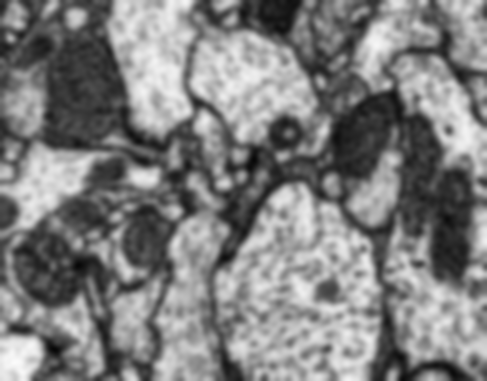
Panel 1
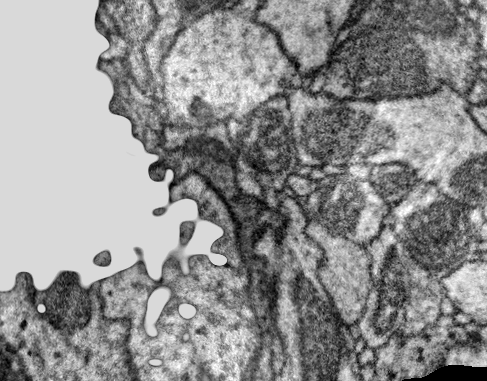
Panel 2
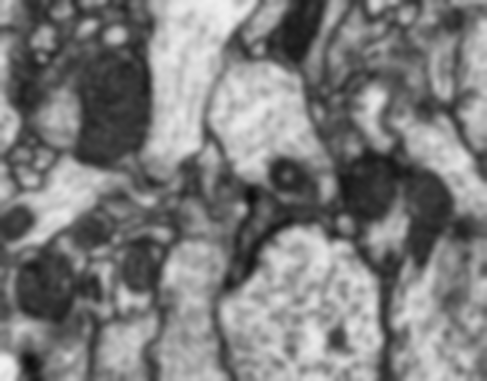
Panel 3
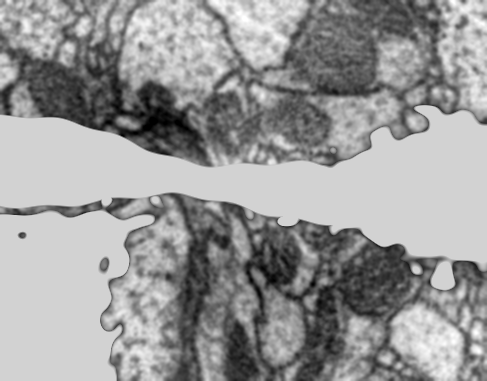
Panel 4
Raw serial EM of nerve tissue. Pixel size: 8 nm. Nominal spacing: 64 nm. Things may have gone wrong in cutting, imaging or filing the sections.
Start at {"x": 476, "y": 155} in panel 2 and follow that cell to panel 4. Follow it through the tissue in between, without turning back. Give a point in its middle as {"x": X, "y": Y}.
{"x": 362, "y": 128}

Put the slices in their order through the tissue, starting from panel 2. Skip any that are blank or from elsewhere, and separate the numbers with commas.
2, 4, 1, 3

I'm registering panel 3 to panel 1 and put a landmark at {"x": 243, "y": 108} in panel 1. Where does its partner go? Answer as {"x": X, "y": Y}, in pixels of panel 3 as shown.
{"x": 245, "y": 143}

